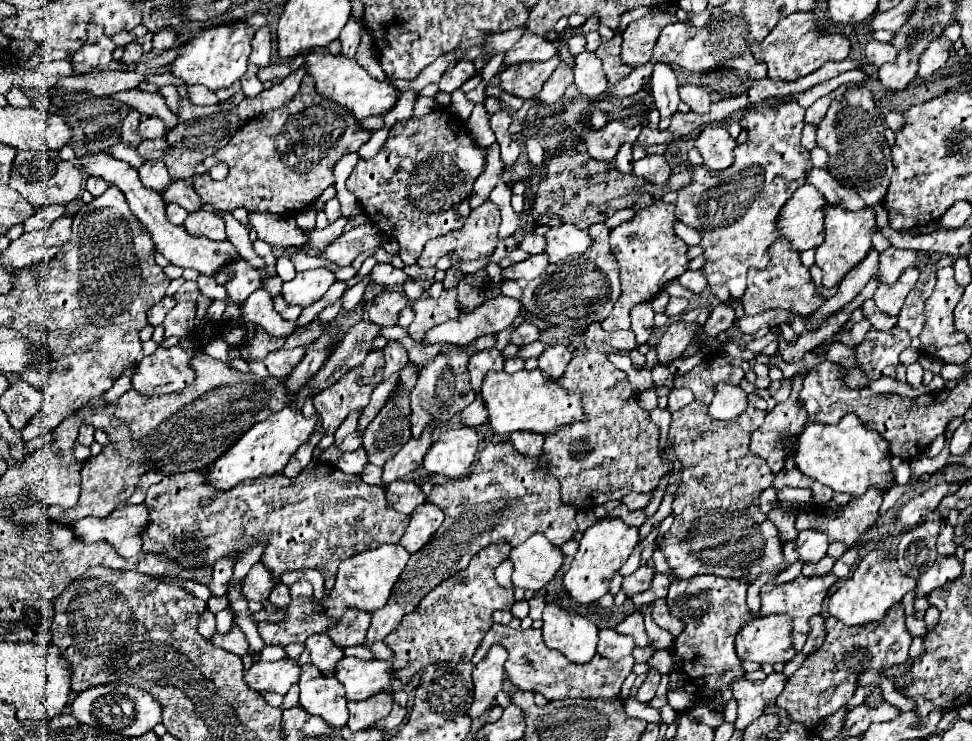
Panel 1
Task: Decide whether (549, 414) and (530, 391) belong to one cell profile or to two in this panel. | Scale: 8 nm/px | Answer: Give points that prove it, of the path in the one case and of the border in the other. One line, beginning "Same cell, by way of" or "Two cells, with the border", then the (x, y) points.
Same cell, by way of (545, 400)

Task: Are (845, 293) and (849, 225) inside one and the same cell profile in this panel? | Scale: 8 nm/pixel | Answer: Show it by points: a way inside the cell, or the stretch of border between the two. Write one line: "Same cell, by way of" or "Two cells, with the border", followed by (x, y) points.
Two cells, with the border (838, 285), (842, 278), (850, 270), (857, 267), (873, 248)

